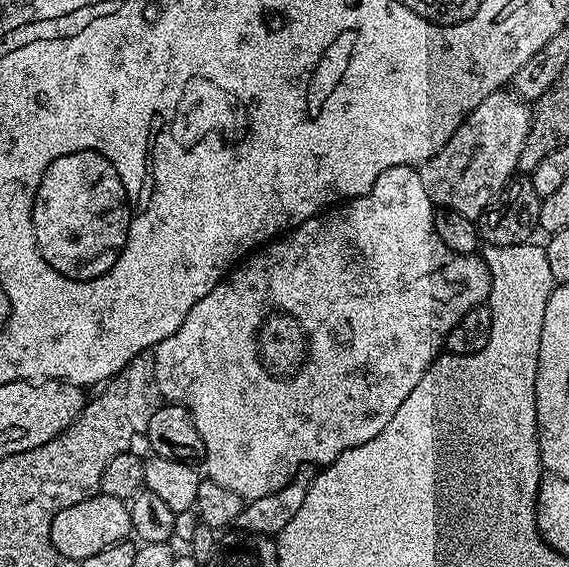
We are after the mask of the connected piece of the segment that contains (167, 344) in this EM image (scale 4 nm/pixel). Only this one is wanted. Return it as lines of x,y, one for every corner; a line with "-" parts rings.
415,166
388,167
388,171
376,179
372,191
362,197
351,197
317,217
309,217
304,223
255,249
241,264
231,268
218,285
212,287
196,307
192,307
192,311
188,311
184,323
180,323
168,339
154,346
152,352
159,394
167,402
183,405
192,415
192,423
196,423
196,431
200,431
200,439
204,439
205,476
209,480
220,483
220,487
228,487
228,491
236,491
243,502
249,503
280,491
280,487
301,474
298,472
302,465
331,465
337,457
344,455
344,451
360,447
360,443
368,443
368,439
376,439
376,435
388,427
400,403
408,399
424,371
428,371
430,364
443,352
448,331
452,331
452,327
456,327
472,307
483,304
490,296
490,272
485,261
469,253
457,253
440,243
440,235
436,235
434,226
435,208
428,191
424,191
422,174

